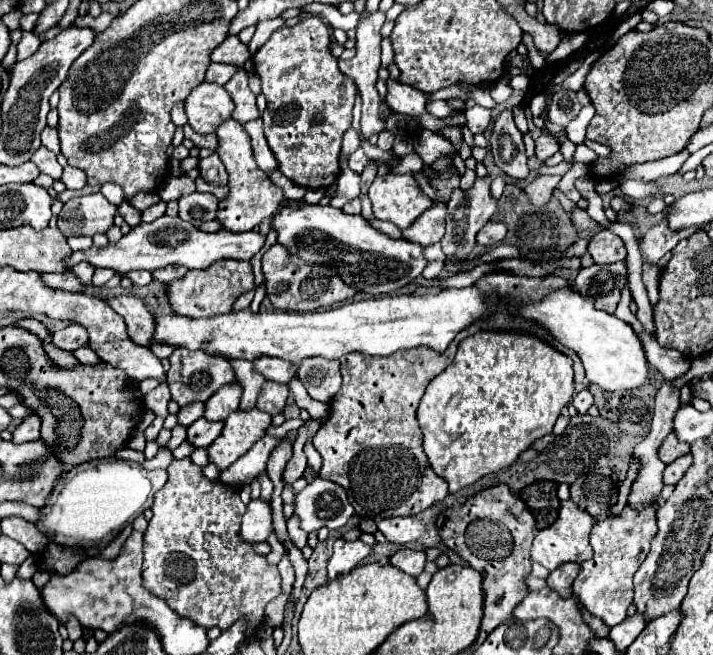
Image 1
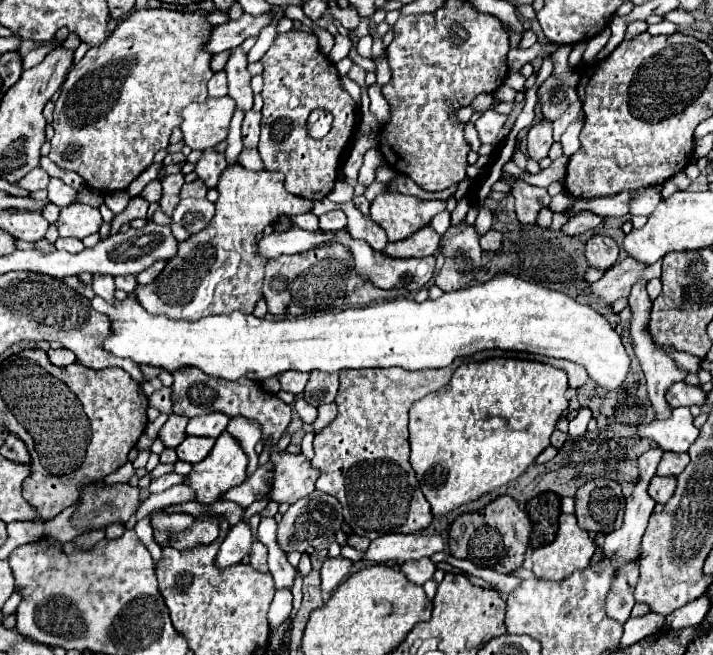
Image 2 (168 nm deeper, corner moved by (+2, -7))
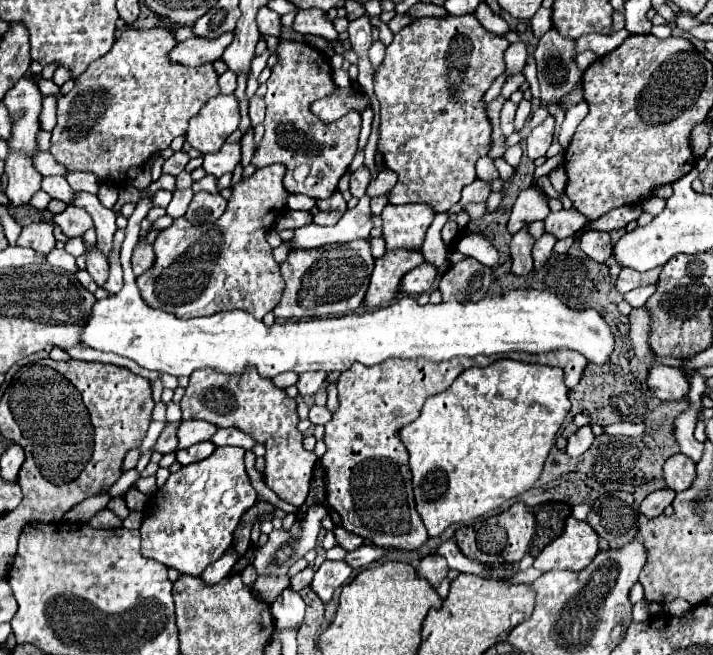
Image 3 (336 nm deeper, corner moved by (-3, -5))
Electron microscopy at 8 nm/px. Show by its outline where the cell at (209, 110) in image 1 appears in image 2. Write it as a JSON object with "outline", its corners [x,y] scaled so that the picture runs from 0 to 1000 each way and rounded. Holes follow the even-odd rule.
{"outline":[[[323,147],[292,150],[283,159],[266,159],[255,168],[255,205],[258,220],[269,229],[292,229],[317,214],[323,198],[323,183],[331,159]]]}

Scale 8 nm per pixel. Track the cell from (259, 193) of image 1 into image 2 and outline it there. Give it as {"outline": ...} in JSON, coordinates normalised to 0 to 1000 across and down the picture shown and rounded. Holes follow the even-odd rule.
{"outline":[[[337,250],[320,253],[303,284],[309,302],[303,305],[303,327],[297,339],[264,366],[250,369],[250,385],[233,400],[222,427],[191,437],[194,461],[210,479],[230,479],[241,489],[281,489],[283,482],[320,479],[337,473],[353,479],[359,461],[367,455],[370,391],[362,391],[359,369],[373,345],[393,330],[415,330],[435,324],[438,308],[407,299],[398,287],[396,263],[353,263]]]}

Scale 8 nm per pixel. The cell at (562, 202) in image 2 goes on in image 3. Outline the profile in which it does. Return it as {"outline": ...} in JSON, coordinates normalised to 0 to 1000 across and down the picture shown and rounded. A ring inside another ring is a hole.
{"outline":[[[748,281],[725,299],[725,308],[719,315],[719,324],[717,324],[717,333],[711,342],[711,354],[722,357],[736,342],[750,339],[750,336],[764,336],[767,330],[770,330],[767,302],[762,299],[759,287],[753,281]]]}

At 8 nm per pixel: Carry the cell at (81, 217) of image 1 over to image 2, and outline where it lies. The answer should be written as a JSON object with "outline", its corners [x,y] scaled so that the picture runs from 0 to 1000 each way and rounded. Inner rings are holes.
{"outline":[[[101,311],[84,321],[84,333],[79,336],[79,348],[87,363],[121,363],[135,357],[143,345],[143,330],[137,318],[121,311]]]}

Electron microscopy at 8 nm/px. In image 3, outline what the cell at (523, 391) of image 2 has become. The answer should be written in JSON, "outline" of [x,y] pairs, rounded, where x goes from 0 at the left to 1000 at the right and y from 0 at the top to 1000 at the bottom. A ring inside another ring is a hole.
{"outline":[[[697,550],[680,562],[658,562],[638,577],[630,595],[599,608],[588,638],[562,653],[560,669],[574,687],[585,779],[602,818],[616,818],[635,797],[652,797],[686,785],[708,763],[750,739],[801,623],[790,571],[787,562],[722,550]]]}

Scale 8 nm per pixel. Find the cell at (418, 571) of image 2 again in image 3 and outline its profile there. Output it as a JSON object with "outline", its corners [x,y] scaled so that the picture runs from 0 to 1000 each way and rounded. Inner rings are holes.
{"outline":[[[604,846],[604,849],[596,849],[588,864],[585,864],[585,879],[599,885],[604,895],[613,895],[624,879],[627,879],[627,858],[621,849],[613,849],[613,846]]]}

